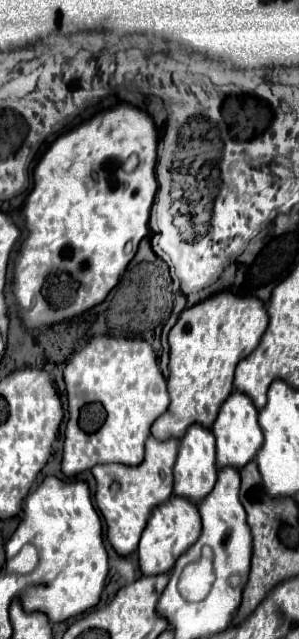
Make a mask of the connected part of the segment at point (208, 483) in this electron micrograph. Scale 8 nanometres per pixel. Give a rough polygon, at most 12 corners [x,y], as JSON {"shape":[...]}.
{"shape":[[201,425],[179,441],[173,495],[195,505],[217,481],[215,439]]}

